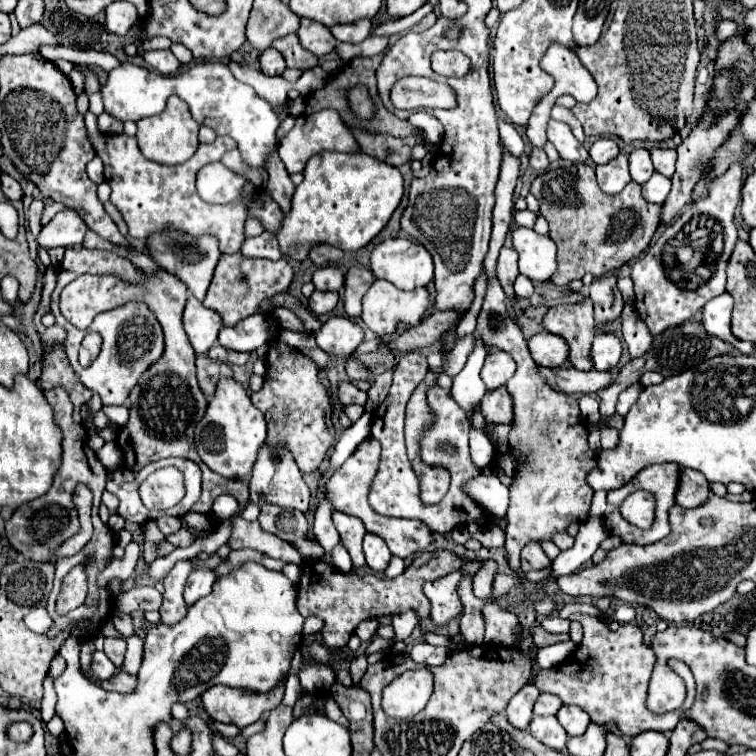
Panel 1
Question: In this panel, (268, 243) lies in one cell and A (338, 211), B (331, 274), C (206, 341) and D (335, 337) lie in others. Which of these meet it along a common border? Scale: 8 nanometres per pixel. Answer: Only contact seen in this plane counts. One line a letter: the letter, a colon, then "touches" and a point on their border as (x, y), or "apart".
A: touches (279, 246)
B: apart
C: apart
D: apart

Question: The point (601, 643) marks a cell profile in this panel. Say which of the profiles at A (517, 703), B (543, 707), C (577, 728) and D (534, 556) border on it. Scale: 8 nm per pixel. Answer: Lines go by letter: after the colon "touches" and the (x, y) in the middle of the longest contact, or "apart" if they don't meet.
A: touches (535, 686)
B: touches (554, 694)
C: touches (581, 708)
D: apart

